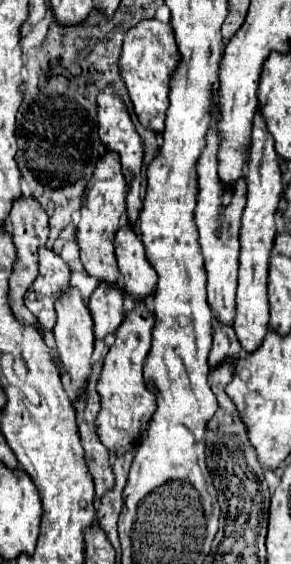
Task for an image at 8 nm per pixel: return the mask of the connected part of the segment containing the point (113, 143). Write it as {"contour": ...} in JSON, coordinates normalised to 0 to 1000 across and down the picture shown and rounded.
{"contour":[[[361,156],[354,167],[333,174],[340,184],[340,245],[361,255],[375,270],[409,273],[416,294],[423,294],[423,312],[443,323],[443,340],[436,340],[436,387],[450,401],[471,401],[471,383],[485,376],[485,351],[478,351],[478,326],[485,326],[485,287],[491,287],[491,252],[436,202],[430,184],[402,174],[388,156]]]}

